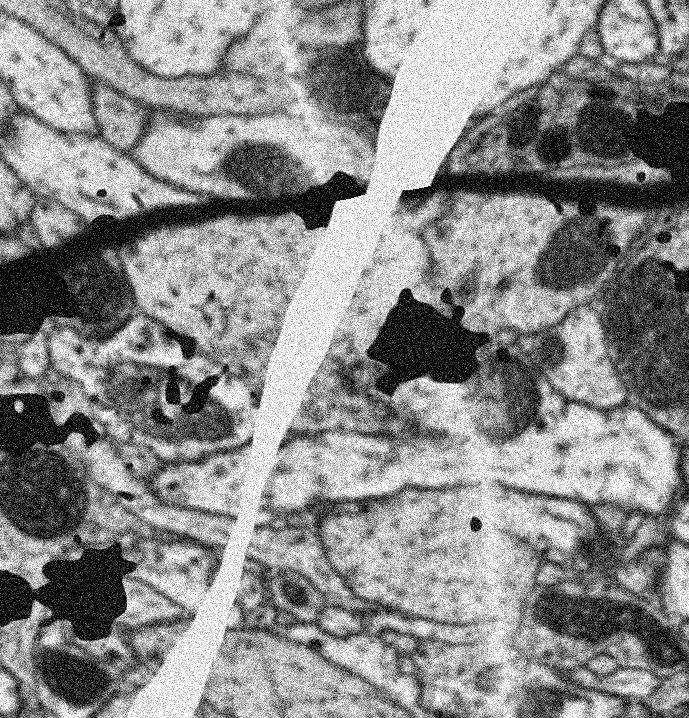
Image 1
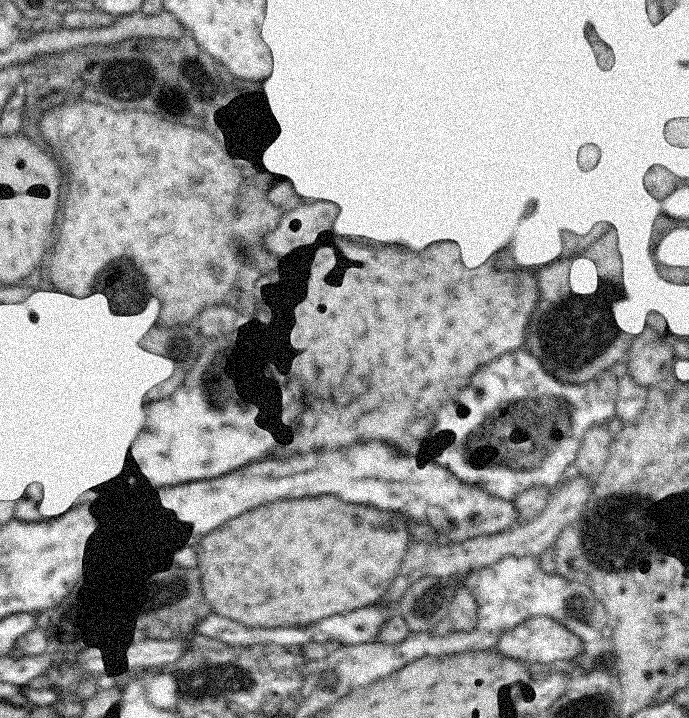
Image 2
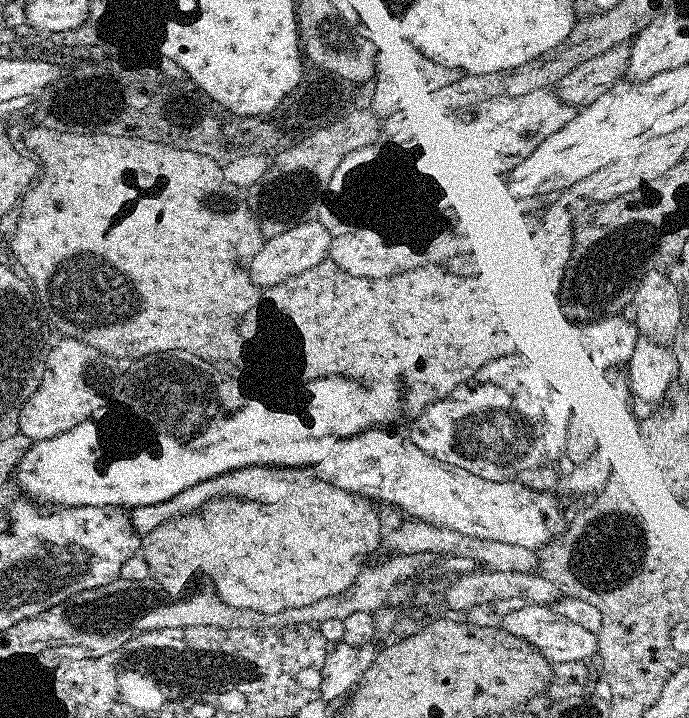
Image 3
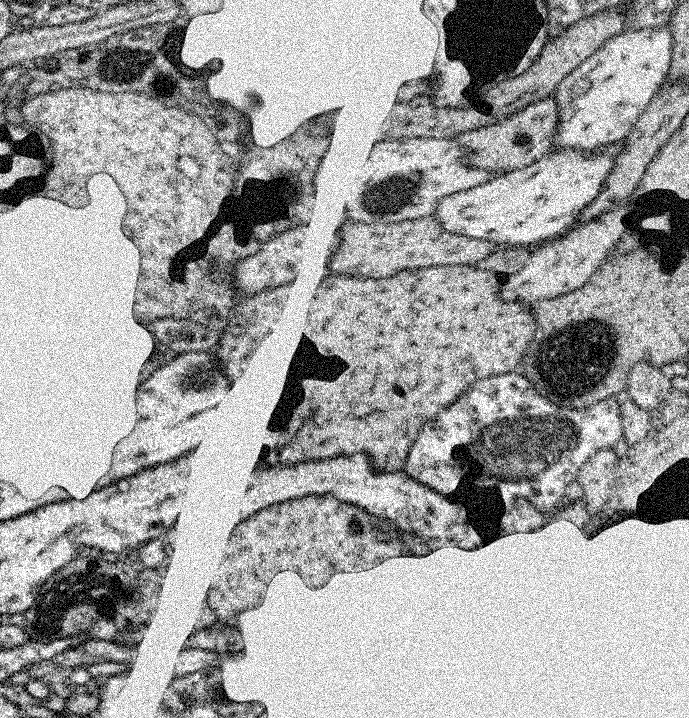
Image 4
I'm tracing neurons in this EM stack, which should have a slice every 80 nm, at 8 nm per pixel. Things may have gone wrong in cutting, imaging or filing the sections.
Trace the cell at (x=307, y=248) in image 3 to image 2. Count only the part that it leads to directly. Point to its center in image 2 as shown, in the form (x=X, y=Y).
(x=308, y=226)

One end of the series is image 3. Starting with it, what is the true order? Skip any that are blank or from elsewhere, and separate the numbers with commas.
3, 1, 2, 4

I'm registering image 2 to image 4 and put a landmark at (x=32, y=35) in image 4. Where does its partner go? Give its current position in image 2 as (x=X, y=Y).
(x=39, y=37)

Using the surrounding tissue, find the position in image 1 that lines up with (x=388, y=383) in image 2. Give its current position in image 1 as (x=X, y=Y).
(x=328, y=375)

